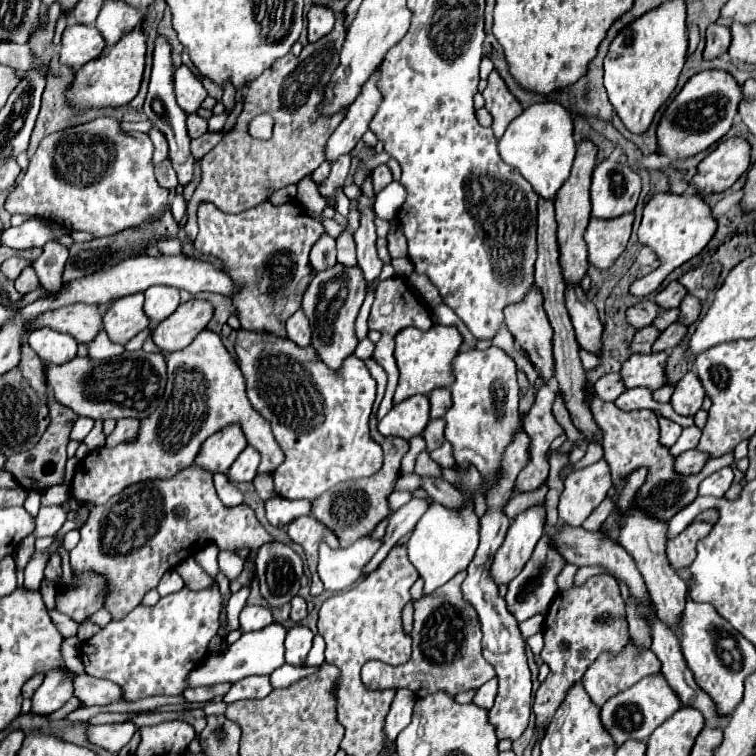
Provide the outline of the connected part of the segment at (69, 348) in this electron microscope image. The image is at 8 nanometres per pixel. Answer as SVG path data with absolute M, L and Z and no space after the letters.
M42 327L42 329L36 329L34 333L30 333L28 345L36 351L36 355L42 361L50 361L50 363L58 363L58 365L74 359L76 349L78 349L78 343L74 337L70 337L68 333L54 331L50 327Z

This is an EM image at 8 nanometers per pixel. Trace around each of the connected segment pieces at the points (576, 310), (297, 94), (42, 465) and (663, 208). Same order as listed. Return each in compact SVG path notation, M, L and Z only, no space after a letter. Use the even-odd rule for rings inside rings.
M574 287L574 289L566 289L566 309L572 317L578 345L584 351L598 355L602 349L604 325L598 319L598 311L596 311L594 303L586 299L586 295L580 287Z
M344 15L336 19L330 35L316 43L308 43L298 57L288 53L286 57L278 59L278 65L274 65L270 73L262 73L262 77L250 85L244 95L244 107L234 131L224 135L224 139L200 161L202 177L188 205L188 223L184 225L184 231L191 241L198 234L196 211L201 202L213 203L227 214L242 213L264 203L270 193L288 185L296 185L300 179L308 177L314 169L320 167L324 161L324 145L346 113L342 111L334 117L314 117L314 111L322 101L322 89L338 65L340 49L346 39L346 29L342 23ZM264 111L268 111L276 121L274 133L270 141L254 141L246 133L246 125L252 117Z
M48 391L48 401L50 401L50 419L52 419L52 423L48 425L46 433L42 435L42 441L34 449L30 449L26 453L18 453L18 455L14 455L6 461L6 471L10 471L14 475L14 479L18 481L18 485L24 487L26 491L44 493L46 489L50 489L54 485L60 485L64 481L66 445L70 441L70 429L72 429L74 421L78 419L78 415L72 409L66 409L66 407L58 405L50 391Z
M656 193L644 207L644 217L638 229L638 239L642 245L652 247L658 255L658 259L662 261L660 267L656 271L652 271L650 275L636 279L630 287L630 293L636 297L646 297L650 293L654 293L660 283L682 263L690 261L692 257L696 257L706 245L708 241L714 237L716 233L716 219L712 215L710 205L702 199L702 195L674 195L674 193Z

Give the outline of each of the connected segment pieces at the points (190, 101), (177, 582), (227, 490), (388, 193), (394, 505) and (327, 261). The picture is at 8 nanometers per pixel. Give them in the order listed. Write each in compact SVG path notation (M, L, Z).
M186 65L174 71L174 91L178 105L186 113L194 113L200 107L200 103L206 99L206 89L202 87L202 81Z
M172 569L170 573L166 573L166 577L162 577L162 581L158 583L158 593L162 595L162 597L166 597L166 595L170 595L170 593L176 593L176 591L180 591L184 587L184 581L182 581L182 577Z
M224 473L214 475L214 487L216 487L216 493L218 493L218 497L222 499L222 503L226 507L242 505L242 493L236 489L236 485L232 485L228 481L228 477Z
M392 181L386 189L382 189L382 193L376 195L376 203L374 203L376 215L380 219L392 221L396 217L396 211L404 203L404 199L406 199L406 189L402 189L398 181Z
M394 491L392 495L390 495L390 509L392 511L396 511L396 509L400 509L402 505L406 505L408 501L412 499L412 493L410 491Z
M322 235L312 247L310 265L314 271L324 271L336 265L336 241L330 235Z

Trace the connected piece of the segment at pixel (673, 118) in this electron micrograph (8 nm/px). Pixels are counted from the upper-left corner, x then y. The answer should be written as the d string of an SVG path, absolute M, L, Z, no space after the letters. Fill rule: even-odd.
M710 69L696 73L682 87L676 99L668 105L658 125L656 135L658 135L660 153L668 155L670 159L680 159L680 157L692 157L708 149L732 127L732 119L738 111L740 101L742 101L742 89L728 71Z

